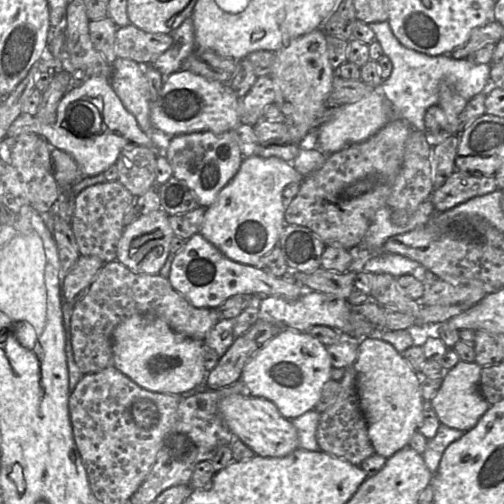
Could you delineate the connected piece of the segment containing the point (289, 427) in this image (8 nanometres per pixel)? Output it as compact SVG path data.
M233 393L223 398L219 411L235 438L261 457L284 457L299 448L298 433L292 421L284 418L271 401L248 393Z

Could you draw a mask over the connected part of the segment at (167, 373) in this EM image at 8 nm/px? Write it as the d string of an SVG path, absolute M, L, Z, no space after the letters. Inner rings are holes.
M136 314L124 319L119 325L115 327L112 333L113 367L121 371L124 375L129 377L131 380L133 380L136 384L138 384L140 387L144 389L164 394L182 395L196 387L204 385L205 383L205 379L208 372L204 366L202 346L203 346L202 341L198 341L196 339L190 338L188 336L182 335L174 331L165 321L156 316Z

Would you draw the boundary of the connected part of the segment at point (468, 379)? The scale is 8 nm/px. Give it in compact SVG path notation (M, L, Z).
M460 360L452 369L444 372L442 385L431 400L440 423L464 432L476 426L491 406L480 391L481 370L482 367L475 362L468 363Z

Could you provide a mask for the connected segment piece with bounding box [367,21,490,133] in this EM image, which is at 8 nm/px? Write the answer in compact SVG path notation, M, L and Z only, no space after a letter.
M387 21L367 25L373 31L375 41L380 44L384 55L392 63L390 76L382 81L378 89L394 106L396 115L417 131L429 131L424 116L429 107L438 105L440 83L448 84L458 95L469 101L490 82L490 64L474 64L467 59L454 59L450 54L425 55L403 46L392 33Z

